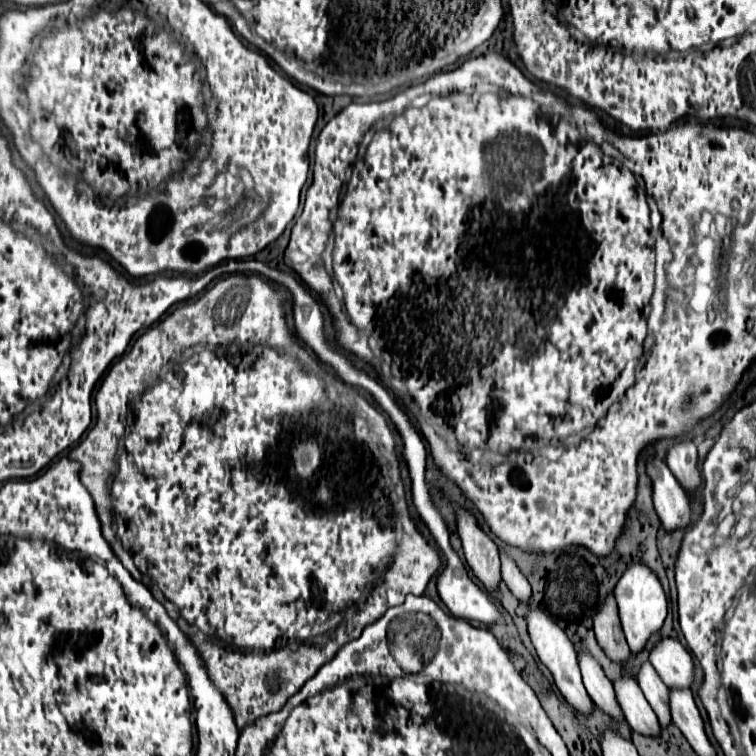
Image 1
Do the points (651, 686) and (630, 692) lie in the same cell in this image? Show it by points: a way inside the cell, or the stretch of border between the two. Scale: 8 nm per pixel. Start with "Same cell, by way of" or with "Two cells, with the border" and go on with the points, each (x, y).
Two cells, with the border (636, 678), (646, 701), (654, 710), (661, 726)

